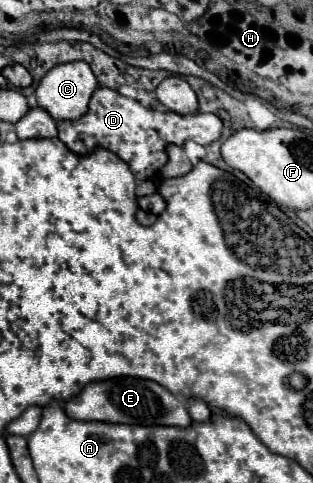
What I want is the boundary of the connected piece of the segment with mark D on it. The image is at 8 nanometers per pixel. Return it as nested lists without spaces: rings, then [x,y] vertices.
[[[98,88],[92,98],[90,98],[90,104],[88,104],[88,112],[76,120],[62,120],[58,122],[58,138],[76,154],[90,154],[94,148],[102,146],[102,148],[108,148],[112,150],[116,156],[120,156],[132,170],[132,174],[136,176],[136,180],[152,180],[160,168],[164,166],[164,162],[168,162],[168,156],[166,156],[166,146],[168,144],[178,144],[182,146],[184,140],[194,140],[202,146],[206,144],[212,144],[214,140],[218,140],[222,134],[222,120],[216,116],[216,114],[202,114],[202,112],[196,112],[196,114],[186,114],[186,116],[180,116],[176,112],[158,112],[158,110],[152,110],[152,108],[146,108],[142,106],[138,100],[130,100],[122,94],[118,94],[116,90],[110,90],[110,88]]]

